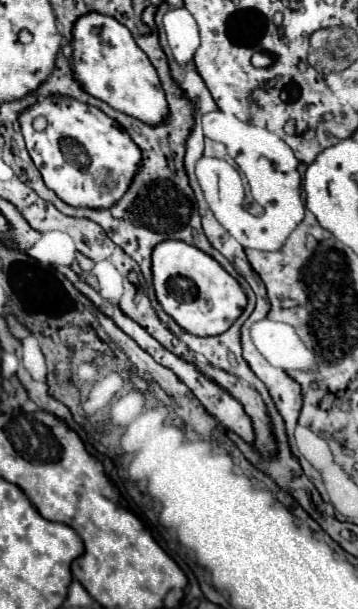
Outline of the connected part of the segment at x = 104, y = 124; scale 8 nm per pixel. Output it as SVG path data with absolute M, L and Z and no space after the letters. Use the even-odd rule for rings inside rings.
M45 97L41 103L31 105L31 109L25 109L19 117L21 131L27 143L27 151L35 163L35 167L41 171L45 185L57 193L59 199L73 207L83 209L109 209L113 207L129 189L133 177L139 171L141 165L141 149L133 143L129 133L111 117L107 117L101 109L91 107L87 103L81 103L77 99L63 101L63 97ZM43 115L47 119L47 129L43 133L37 133L33 129L33 119Z

